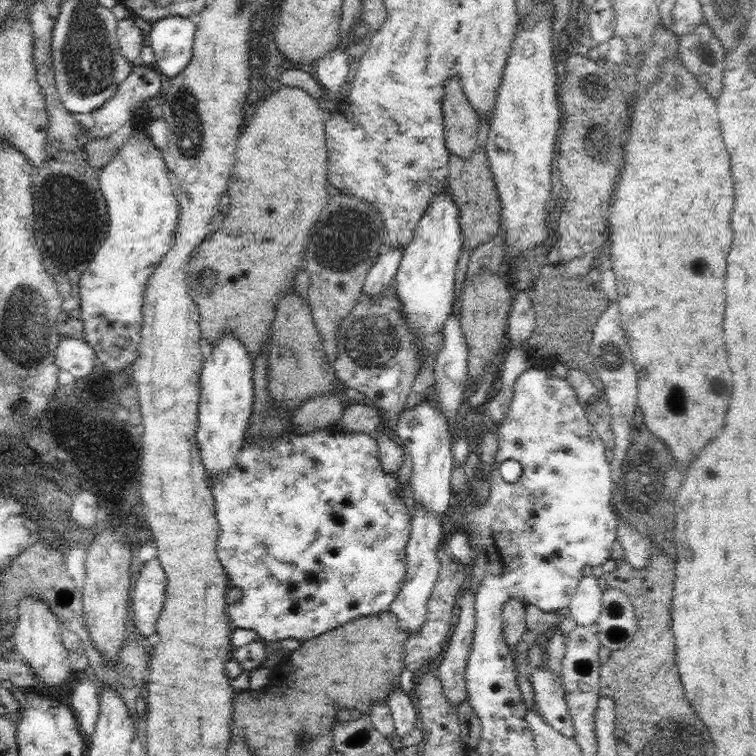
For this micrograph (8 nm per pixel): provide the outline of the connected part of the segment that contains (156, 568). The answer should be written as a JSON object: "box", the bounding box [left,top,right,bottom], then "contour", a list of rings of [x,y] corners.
{"box":[130,557,167,637],"contour":[[[157,557],[143,564],[135,583],[136,588],[131,591],[130,605],[134,608],[137,636],[147,637],[156,633],[156,622],[158,622],[158,616],[160,616],[160,612],[162,612],[164,607],[167,588],[167,576]]]}

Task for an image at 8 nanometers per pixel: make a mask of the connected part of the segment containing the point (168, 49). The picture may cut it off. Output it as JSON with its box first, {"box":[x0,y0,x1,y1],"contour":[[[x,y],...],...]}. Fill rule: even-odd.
{"box":[148,16,196,78],"contour":[[[166,16],[151,25],[148,38],[158,70],[168,78],[178,76],[192,60],[196,24],[187,17]]]}

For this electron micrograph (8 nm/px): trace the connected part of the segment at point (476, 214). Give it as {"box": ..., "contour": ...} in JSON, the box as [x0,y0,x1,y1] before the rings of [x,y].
{"box":[448,145,502,250],"contour":[[[477,145],[468,159],[454,153],[449,155],[448,188],[452,191],[454,201],[460,207],[460,227],[464,235],[464,250],[475,250],[479,245],[490,240],[501,229],[502,201],[498,197],[498,189],[494,183],[494,175],[490,168],[490,161],[486,156],[486,149]]]}

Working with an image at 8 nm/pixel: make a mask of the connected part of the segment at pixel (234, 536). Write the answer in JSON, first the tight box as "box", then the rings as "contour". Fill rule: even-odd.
{"box":[211,426,411,643],"contour":[[[337,426],[326,427],[326,429],[324,429],[324,427],[322,427],[322,429],[314,429],[314,432],[312,433],[294,433],[289,430],[289,432],[284,432],[282,435],[278,435],[278,438],[274,437],[273,440],[268,439],[268,437],[252,439],[250,434],[246,432],[244,445],[242,445],[240,453],[237,455],[235,467],[232,470],[229,470],[229,472],[225,472],[225,476],[221,476],[221,478],[213,478],[211,486],[211,494],[215,501],[215,516],[219,527],[216,554],[226,572],[226,576],[228,576],[229,587],[238,588],[243,593],[242,600],[227,606],[228,616],[236,627],[252,629],[261,639],[264,639],[268,643],[274,643],[278,640],[286,640],[286,638],[295,638],[304,642],[317,637],[320,634],[324,634],[329,630],[337,629],[339,626],[352,621],[356,617],[383,613],[390,610],[390,606],[392,606],[392,603],[396,600],[396,596],[400,593],[400,590],[404,585],[404,579],[406,578],[406,546],[411,534],[411,513],[408,511],[406,503],[404,503],[405,497],[401,494],[401,480],[399,480],[399,472],[398,474],[389,474],[388,472],[385,472],[385,469],[379,460],[378,453],[378,442],[373,436],[366,433],[340,433],[337,431]]]}

